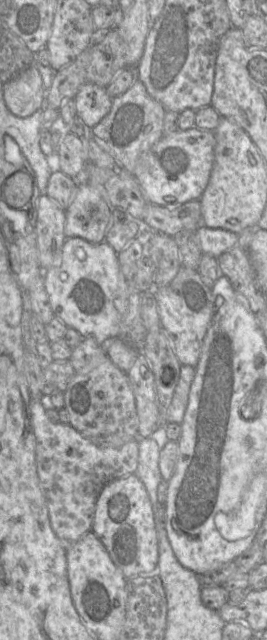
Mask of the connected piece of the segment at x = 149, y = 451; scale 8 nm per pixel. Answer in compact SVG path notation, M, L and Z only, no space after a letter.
M139 438L138 465L134 474L143 482L148 492L153 513L159 505L157 488L163 479L159 469L159 453L160 448L154 438Z

